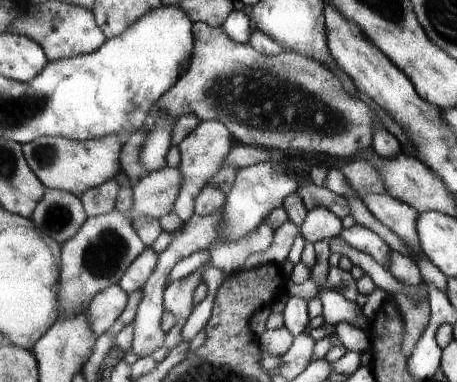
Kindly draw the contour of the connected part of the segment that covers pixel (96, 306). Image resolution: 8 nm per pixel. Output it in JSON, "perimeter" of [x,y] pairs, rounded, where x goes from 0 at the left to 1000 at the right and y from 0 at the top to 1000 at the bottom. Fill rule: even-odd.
{"perimeter":[[[263,743],[217,762],[190,798],[188,819],[210,877],[232,872],[276,804],[282,767]]]}

